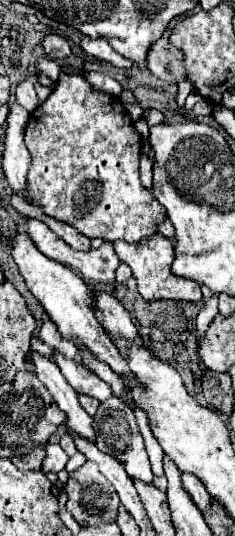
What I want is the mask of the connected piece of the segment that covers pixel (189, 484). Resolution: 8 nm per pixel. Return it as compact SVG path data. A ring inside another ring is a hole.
M183 473L181 479L183 479L185 491L191 495L193 503L195 503L203 513L209 513L209 509L211 509L211 495L207 493L205 485L203 485L197 477L193 477L193 475L189 475L189 473Z

